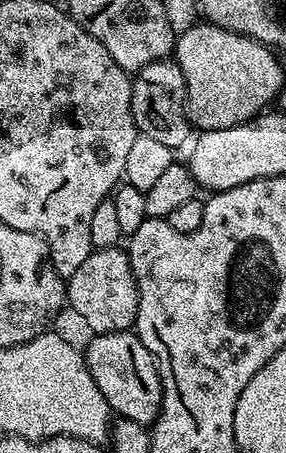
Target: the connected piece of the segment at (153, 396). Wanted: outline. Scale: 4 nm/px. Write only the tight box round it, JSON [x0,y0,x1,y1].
[84,332,162,427]

